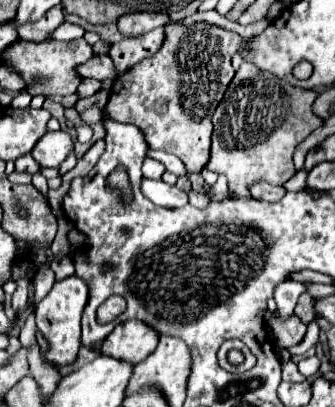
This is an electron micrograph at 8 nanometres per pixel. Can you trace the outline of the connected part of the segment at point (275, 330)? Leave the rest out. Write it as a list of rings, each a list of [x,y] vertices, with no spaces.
[[[274,310],[272,318],[268,320],[270,338],[280,348],[290,348],[290,346],[300,344],[306,330],[308,330],[308,324],[304,324],[296,314],[292,314],[290,318],[284,320],[284,318],[280,318],[280,312]]]

